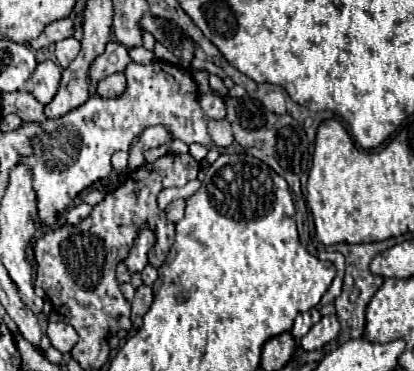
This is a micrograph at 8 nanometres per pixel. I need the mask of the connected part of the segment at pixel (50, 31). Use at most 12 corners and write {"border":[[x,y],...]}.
{"border":[[71,18],[51,22],[29,46],[47,48],[73,36]]}

